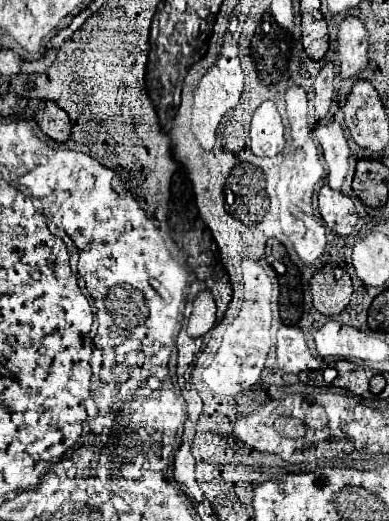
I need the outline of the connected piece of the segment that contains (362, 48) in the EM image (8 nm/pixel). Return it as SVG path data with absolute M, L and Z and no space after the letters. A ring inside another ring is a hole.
M349 17L339 25L341 77L359 75L369 65L369 35L361 19Z

